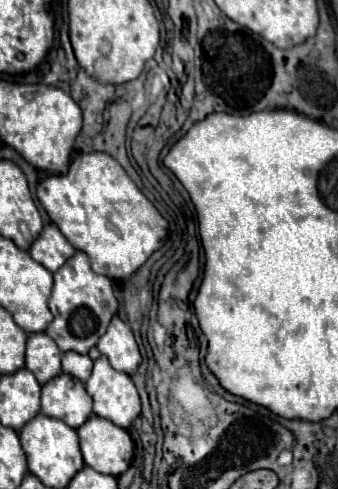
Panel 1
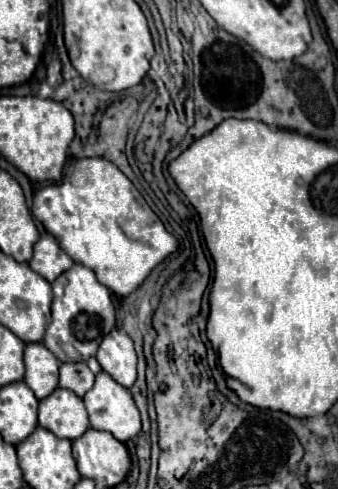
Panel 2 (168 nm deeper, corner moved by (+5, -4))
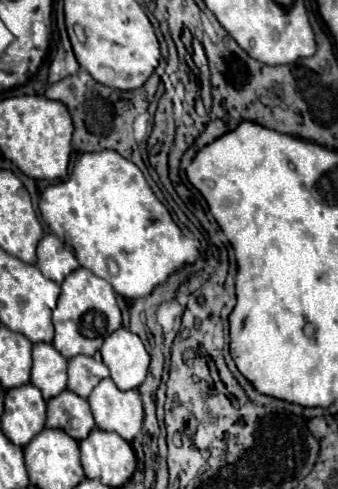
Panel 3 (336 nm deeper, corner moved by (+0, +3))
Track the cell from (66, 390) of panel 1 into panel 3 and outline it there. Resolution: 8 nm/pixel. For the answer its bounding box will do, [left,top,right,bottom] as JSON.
[46,389,96,441]

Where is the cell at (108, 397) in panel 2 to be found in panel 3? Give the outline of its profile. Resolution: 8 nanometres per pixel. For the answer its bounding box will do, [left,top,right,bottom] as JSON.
[88,377,144,441]

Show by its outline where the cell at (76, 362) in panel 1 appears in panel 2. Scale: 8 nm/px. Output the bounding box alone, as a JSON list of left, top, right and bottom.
[59,362,95,396]

